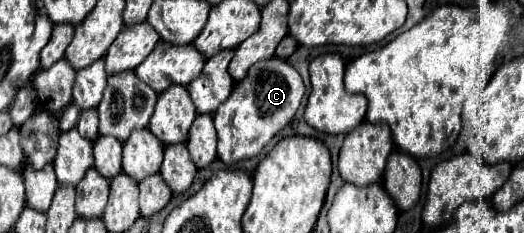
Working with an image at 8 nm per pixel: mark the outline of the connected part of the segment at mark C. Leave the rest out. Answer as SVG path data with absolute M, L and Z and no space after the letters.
M271 57L255 63L247 77L235 83L233 93L227 101L219 105L213 115L215 129L219 135L217 155L225 165L235 165L243 159L251 159L263 151L263 147L287 125L297 113L301 99L305 93L305 85L301 75L279 57Z

